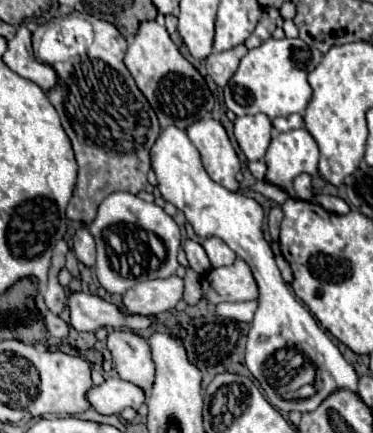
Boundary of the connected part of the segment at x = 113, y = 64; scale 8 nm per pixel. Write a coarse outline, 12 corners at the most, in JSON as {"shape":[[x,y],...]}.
{"shape":[[91,17],[91,53],[47,93],[79,179],[67,217],[115,191],[153,191],[155,111],[123,63],[127,41]]}

